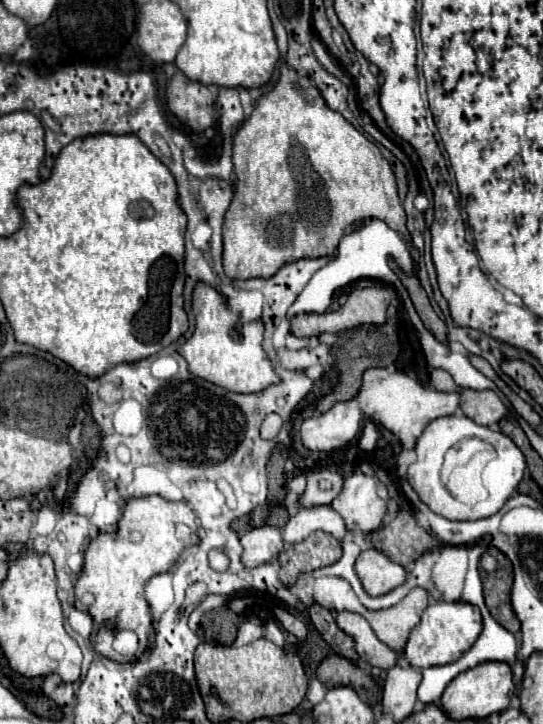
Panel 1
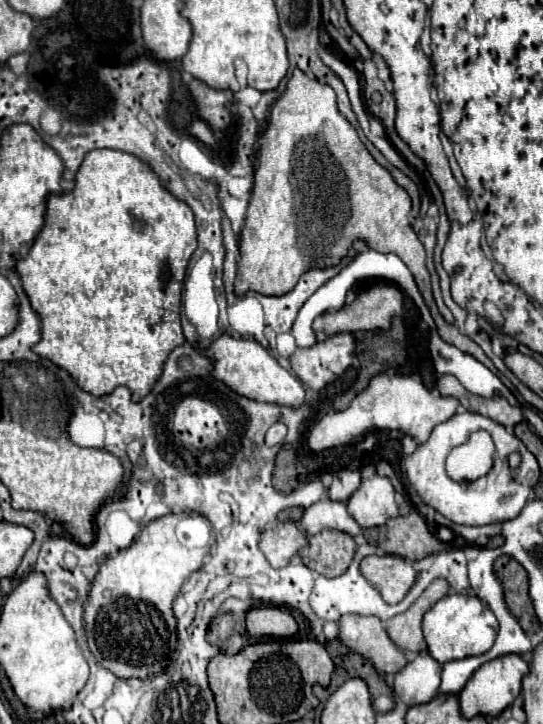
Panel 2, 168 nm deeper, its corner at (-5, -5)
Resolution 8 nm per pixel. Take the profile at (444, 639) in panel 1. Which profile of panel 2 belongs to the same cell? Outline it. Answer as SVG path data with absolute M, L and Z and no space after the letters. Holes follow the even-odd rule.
M450 593L442 597L426 615L422 621L422 631L424 631L424 641L428 653L438 661L438 663L448 663L454 659L464 659L472 655L482 655L486 653L494 637L498 633L498 621L490 607L482 603L478 597L472 595L462 595L462 593Z

